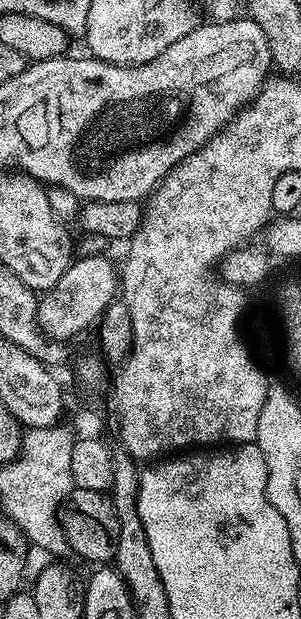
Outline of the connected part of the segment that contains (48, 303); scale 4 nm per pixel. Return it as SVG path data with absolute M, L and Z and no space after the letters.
M108 255L85 256L82 260L81 257L74 259L73 263L69 265L69 269L63 274L63 278L59 278L59 282L55 282L55 286L40 293L37 302L37 324L45 335L51 336L55 340L67 342L71 336L79 335L88 324L93 324L96 320L98 323L99 317L105 309L114 303L118 292L119 268Z

